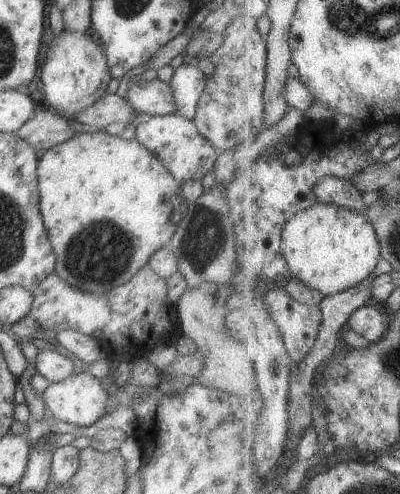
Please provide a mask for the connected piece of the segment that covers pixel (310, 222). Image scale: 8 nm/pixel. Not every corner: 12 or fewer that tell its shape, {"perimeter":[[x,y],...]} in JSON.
{"perimeter":[[321,201],[286,223],[292,276],[340,294],[375,271],[368,216]]}

